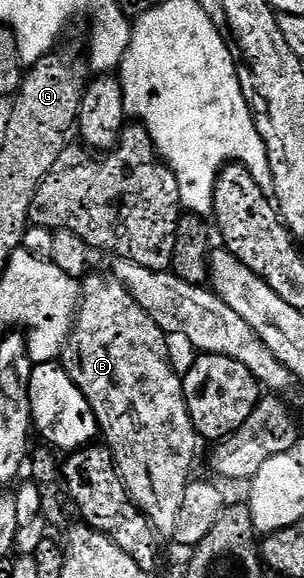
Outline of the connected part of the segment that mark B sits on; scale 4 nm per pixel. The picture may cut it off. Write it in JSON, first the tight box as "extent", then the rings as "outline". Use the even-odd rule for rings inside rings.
{"extent":[63,274,199,537],"outline":[[[86,274],[83,279],[73,330],[69,332],[69,342],[63,352],[63,366],[94,410],[104,446],[113,455],[133,504],[149,518],[158,536],[172,537],[175,521],[179,521],[179,508],[183,506],[183,493],[191,482],[189,470],[193,467],[193,454],[199,444],[185,404],[185,384],[169,360],[170,340],[161,327],[151,321],[135,297],[131,297],[112,274],[93,274]]]}

